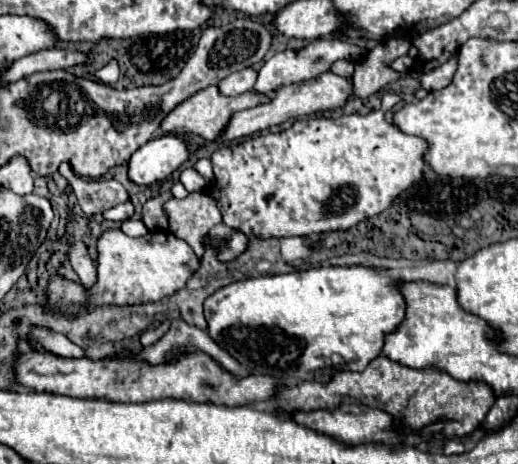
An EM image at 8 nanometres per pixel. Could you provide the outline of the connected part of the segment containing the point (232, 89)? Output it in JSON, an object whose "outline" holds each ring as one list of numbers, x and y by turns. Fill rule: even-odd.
{"outline":[[244,68,244,70,234,72,234,74,226,76,224,80,220,80,218,90,222,96,238,96,238,94,252,90,254,82,256,82,256,70]]}

